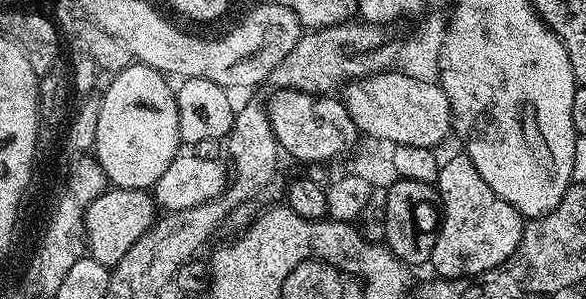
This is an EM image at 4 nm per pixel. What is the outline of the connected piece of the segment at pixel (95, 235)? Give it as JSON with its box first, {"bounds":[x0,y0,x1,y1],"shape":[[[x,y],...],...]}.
{"bounds":[83,187,157,267],"shape":[[[108,187],[101,196],[93,199],[93,203],[89,203],[87,212],[83,215],[86,252],[97,259],[97,263],[113,267],[156,220],[157,206],[154,196],[148,190]]]}

